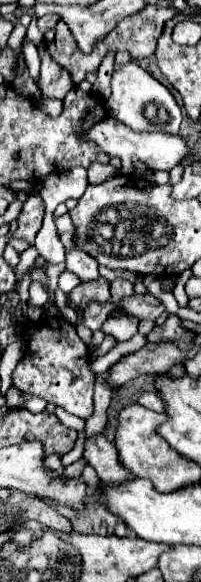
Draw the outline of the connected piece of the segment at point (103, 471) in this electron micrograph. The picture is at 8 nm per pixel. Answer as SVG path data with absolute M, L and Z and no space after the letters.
M96 434L92 438L86 436L82 456L96 470L102 482L126 482L128 478L134 478L132 474L128 474L128 470L124 470L124 466L120 466L116 448L104 438L104 434Z

